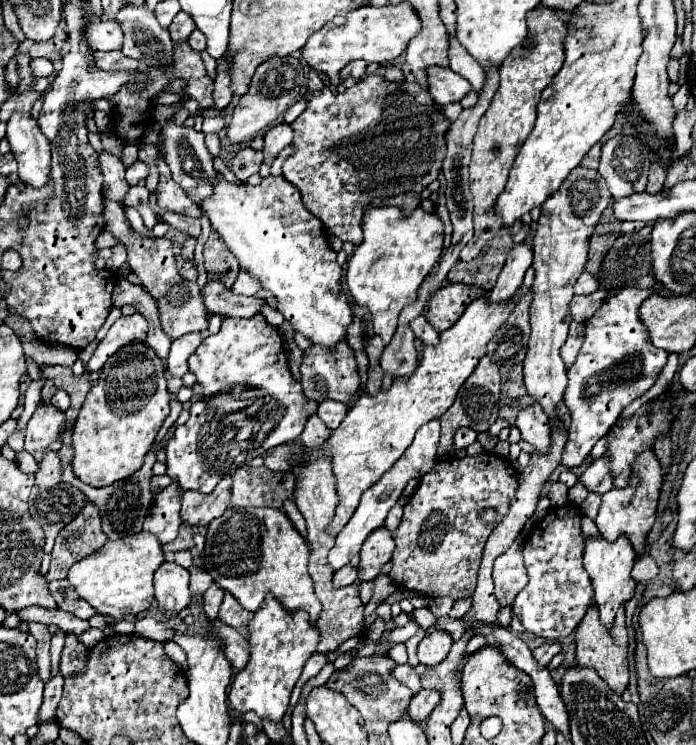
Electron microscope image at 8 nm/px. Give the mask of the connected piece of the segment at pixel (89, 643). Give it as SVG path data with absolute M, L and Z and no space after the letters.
M90 627L83 634L78 636L78 640L88 648L93 648L100 640L105 638L103 632L99 629Z

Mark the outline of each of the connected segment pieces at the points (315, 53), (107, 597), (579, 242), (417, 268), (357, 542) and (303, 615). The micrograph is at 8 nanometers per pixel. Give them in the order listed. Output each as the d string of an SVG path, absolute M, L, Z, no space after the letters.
M408 4L398 6L362 6L354 12L348 12L344 16L332 18L326 26L322 26L316 34L310 36L308 44L302 48L302 60L314 68L320 74L326 74L332 84L338 84L340 70L352 62L352 60L366 60L366 62L378 62L388 64L396 60L408 46L408 42L416 36L420 30L420 18L414 14L414 8Z
M150 532L130 534L126 538L108 540L98 554L76 562L68 572L68 582L78 590L78 594L106 618L122 620L130 614L140 614L152 606L154 600L154 572L164 562L164 552L160 540Z
M574 168L562 186L546 198L540 206L542 214L534 234L534 270L536 278L532 284L532 306L530 324L532 336L528 354L524 360L524 382L538 404L544 406L546 414L554 422L554 406L564 398L566 390L566 366L560 358L560 346L566 342L568 326L572 322L570 302L574 296L574 284L584 272L588 262L588 242L600 224L600 216L610 202L610 192L598 170Z
M368 204L362 214L362 230L364 240L348 260L346 284L354 300L372 314L374 332L388 344L396 332L400 310L416 302L420 282L442 254L444 224L434 212L426 212L420 206L406 216L398 206Z
M432 420L428 422L426 426L422 426L414 438L414 442L410 444L410 448L402 454L402 458L388 470L382 474L382 478L372 486L368 488L364 494L362 494L362 500L358 504L358 510L354 512L352 520L348 522L348 526L336 536L336 544L334 548L330 550L330 556L328 556L328 562L334 566L334 568L342 568L344 564L348 564L352 560L352 556L356 556L364 544L364 540L378 528L384 526L384 520L388 516L388 512L396 506L398 498L402 496L402 490L406 488L406 484L412 480L412 478L420 478L422 474L430 472L436 464L436 450L438 450L438 442L440 442L440 420Z
M272 594L266 596L260 610L250 620L250 662L240 670L230 686L228 700L234 712L254 710L260 718L268 716L274 722L280 722L288 710L290 694L302 674L306 660L316 652L320 642L320 632L314 622L310 622L308 612L304 610L286 610Z

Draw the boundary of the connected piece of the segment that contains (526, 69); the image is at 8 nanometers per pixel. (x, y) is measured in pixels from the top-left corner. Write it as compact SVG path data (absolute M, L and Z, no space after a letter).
M544 6L534 8L528 14L528 36L526 40L516 46L506 62L500 68L500 88L494 94L494 100L486 114L480 120L478 132L474 136L474 150L470 162L470 190L474 196L474 238L460 250L460 260L468 262L474 260L484 242L494 238L494 234L502 228L502 218L496 216L494 204L498 196L504 192L510 168L514 158L530 136L534 122L536 122L536 106L540 102L542 90L552 82L552 78L560 72L564 64L564 38L566 38L566 24L562 18Z

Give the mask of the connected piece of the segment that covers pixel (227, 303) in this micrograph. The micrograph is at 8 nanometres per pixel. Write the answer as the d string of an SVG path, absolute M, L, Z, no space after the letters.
M208 282L204 290L204 302L206 308L220 316L244 316L252 318L262 312L262 306L266 300L260 298L248 298L248 296L236 296L230 288L226 288L222 282Z

